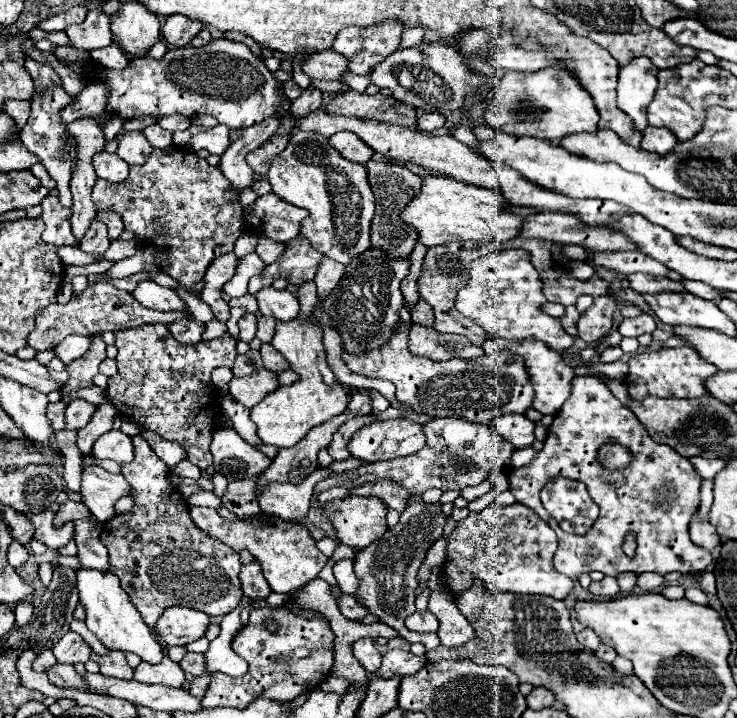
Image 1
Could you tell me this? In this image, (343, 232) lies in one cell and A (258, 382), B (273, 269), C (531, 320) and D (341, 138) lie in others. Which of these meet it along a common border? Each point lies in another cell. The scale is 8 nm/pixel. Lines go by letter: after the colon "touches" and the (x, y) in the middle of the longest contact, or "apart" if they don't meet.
A: apart
B: touches (312, 244)
C: apart
D: touches (343, 155)

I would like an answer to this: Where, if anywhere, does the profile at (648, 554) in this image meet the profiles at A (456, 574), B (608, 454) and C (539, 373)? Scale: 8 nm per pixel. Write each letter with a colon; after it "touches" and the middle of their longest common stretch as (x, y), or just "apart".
A: touches (554, 554)
B: touches (614, 442)
C: touches (567, 399)

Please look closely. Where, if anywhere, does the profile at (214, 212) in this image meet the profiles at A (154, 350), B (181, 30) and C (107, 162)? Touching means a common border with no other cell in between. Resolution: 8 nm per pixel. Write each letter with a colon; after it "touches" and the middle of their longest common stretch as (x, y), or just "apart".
A: apart
B: apart
C: touches (113, 181)

